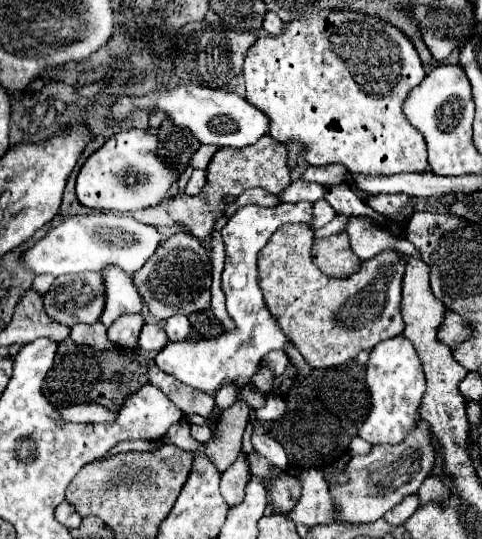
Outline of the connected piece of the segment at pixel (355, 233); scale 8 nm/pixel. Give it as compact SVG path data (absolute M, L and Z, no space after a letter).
M350 217L346 233L350 235L352 251L362 259L372 259L376 253L386 251L388 247L394 247L402 253L408 253L412 257L420 257L416 247L410 245L406 239L392 239L384 229L376 229L370 219L366 217Z

